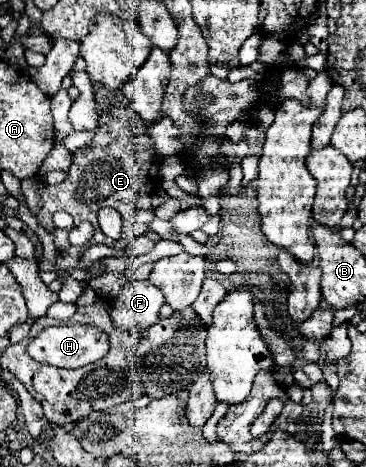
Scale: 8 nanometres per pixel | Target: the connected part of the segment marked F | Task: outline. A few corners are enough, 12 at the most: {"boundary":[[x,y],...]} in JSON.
{"boundary":[[132,280],[116,296],[118,328],[143,332],[160,320],[164,294]]}

